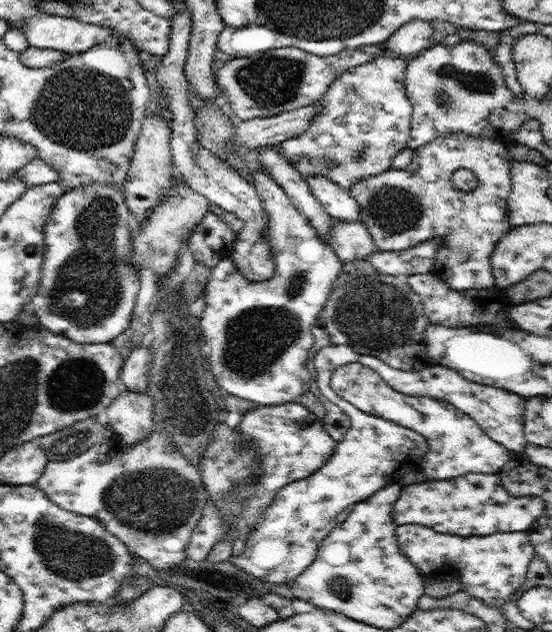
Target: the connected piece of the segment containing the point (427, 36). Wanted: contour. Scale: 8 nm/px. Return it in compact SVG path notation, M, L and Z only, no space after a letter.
M413 19L396 30L384 42L384 47L398 55L418 54L433 45L431 41L433 33L430 21Z

